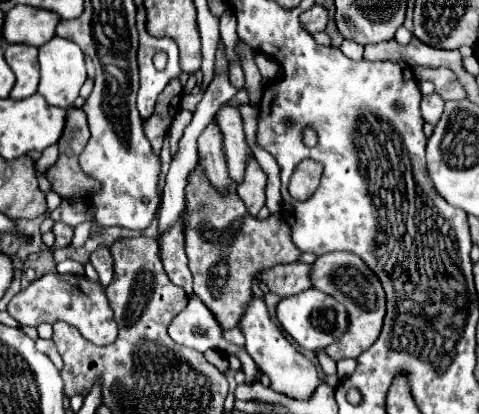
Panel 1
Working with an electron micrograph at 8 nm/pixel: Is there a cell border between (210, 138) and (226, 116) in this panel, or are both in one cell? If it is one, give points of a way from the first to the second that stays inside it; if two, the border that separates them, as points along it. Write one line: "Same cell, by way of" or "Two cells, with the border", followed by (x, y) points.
Two cells, with the border (213, 123), (220, 129), (221, 147), (227, 160), (228, 172), (233, 181)

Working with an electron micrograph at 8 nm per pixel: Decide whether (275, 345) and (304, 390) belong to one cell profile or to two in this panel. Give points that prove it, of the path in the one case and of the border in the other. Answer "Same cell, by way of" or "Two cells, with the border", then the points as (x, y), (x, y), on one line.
Same cell, by way of (288, 368)

